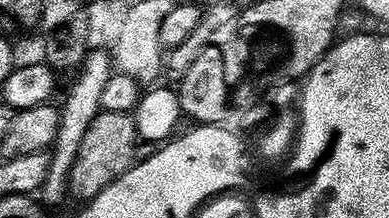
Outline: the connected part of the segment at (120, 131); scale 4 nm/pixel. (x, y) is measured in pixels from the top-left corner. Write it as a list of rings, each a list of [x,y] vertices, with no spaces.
[[[99,111],[97,118],[89,122],[85,138],[77,149],[77,158],[73,158],[73,170],[69,170],[67,179],[68,193],[76,196],[79,202],[92,200],[105,186],[109,186],[121,174],[130,170],[137,160],[137,145],[140,143],[139,132],[135,129],[135,117],[131,112]]]

